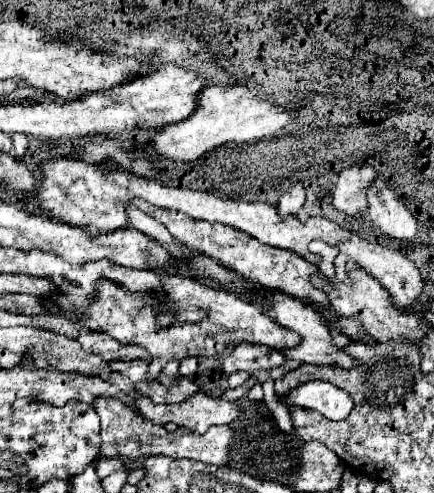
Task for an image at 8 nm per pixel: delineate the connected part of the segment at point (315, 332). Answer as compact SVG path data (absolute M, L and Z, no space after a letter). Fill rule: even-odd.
M277 293L277 309L265 309L265 313L269 313L269 317L273 317L273 321L277 321L279 325L285 325L287 329L297 329L297 333L301 333L301 345L297 345L297 349L289 349L289 353L283 353L287 359L297 359L311 365L339 365L343 369L359 365L349 353L333 343L333 331L321 319L321 313L315 307L303 305L299 299L285 293Z

